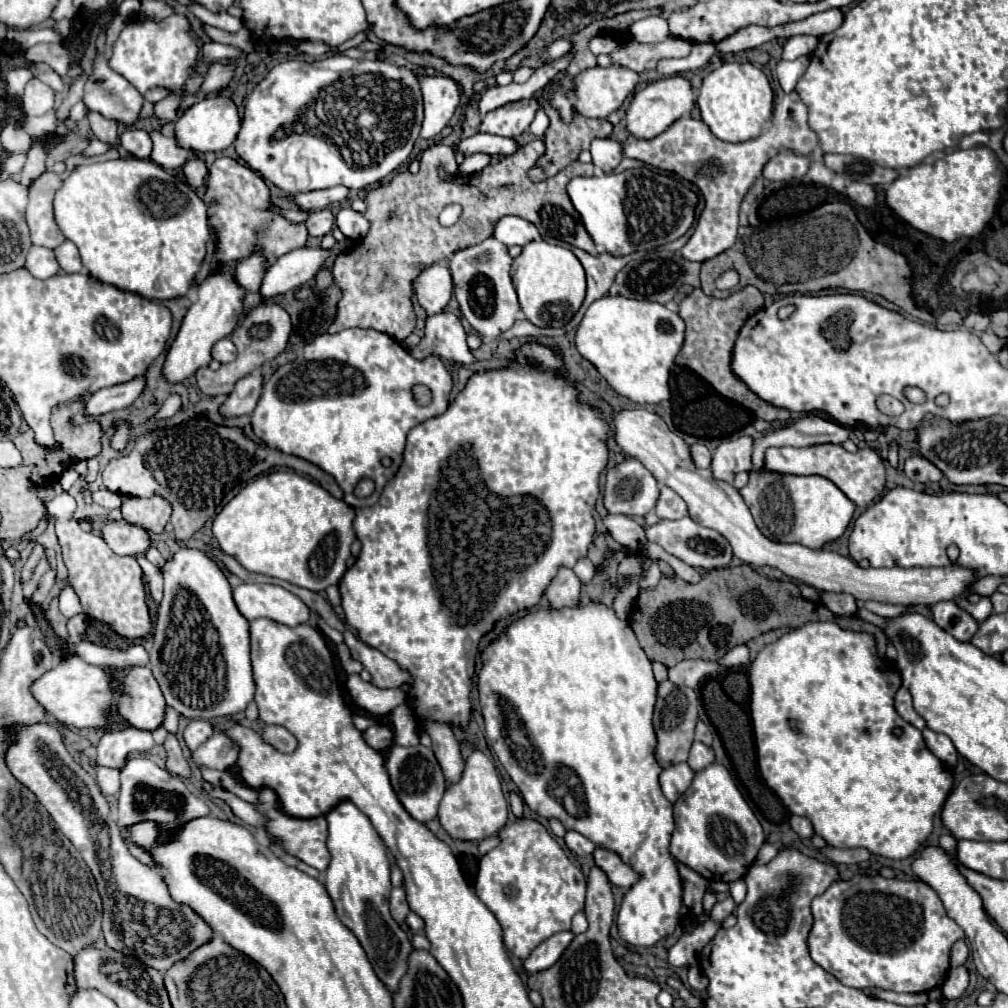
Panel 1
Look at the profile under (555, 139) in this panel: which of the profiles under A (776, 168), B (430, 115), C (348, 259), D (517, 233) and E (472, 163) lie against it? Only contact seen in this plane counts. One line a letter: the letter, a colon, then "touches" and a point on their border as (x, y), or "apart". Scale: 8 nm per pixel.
A: apart
B: apart
C: touches (537, 161)
D: apart
E: apart

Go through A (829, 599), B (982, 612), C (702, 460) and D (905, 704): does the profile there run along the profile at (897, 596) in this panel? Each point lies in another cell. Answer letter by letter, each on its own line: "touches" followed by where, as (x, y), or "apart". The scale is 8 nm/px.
A: touches (840, 592)
B: touches (959, 596)
C: touches (693, 461)
D: apart

